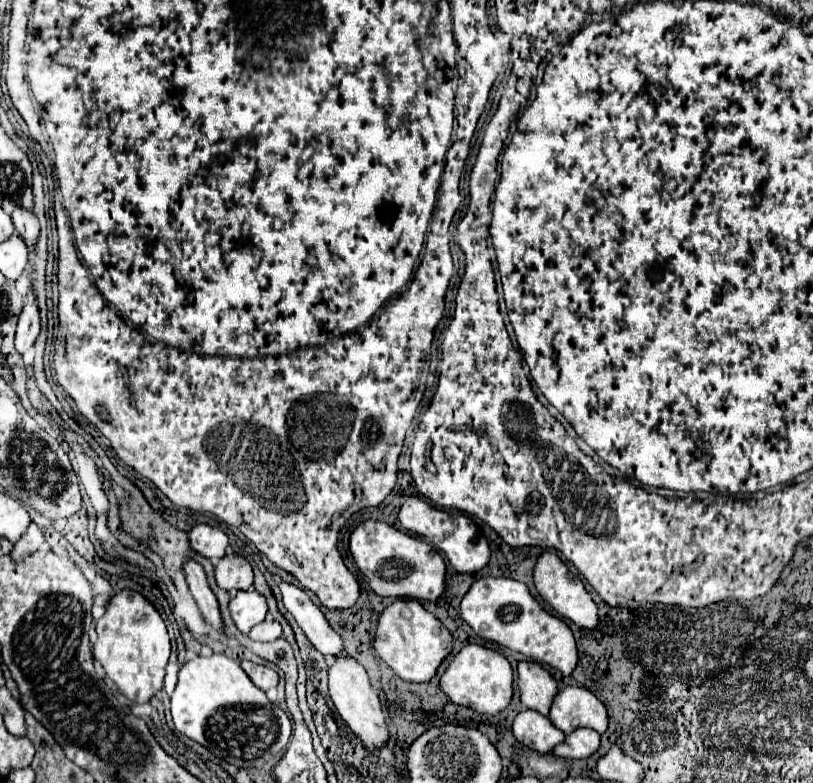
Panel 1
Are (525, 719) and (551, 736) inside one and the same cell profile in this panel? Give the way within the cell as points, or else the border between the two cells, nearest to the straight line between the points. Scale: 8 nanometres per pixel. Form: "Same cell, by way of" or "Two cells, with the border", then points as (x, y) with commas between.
Same cell, by way of (539, 728)

